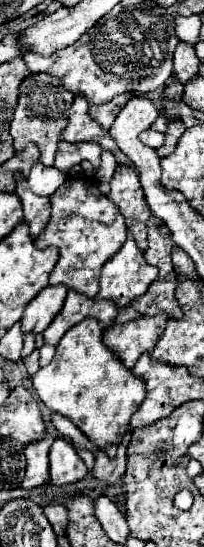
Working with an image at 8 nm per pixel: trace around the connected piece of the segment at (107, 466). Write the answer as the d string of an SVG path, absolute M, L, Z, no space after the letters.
M131 430L123 436L115 458L107 458L105 450L99 450L95 454L95 468L93 474L107 484L115 484L125 474L125 460L127 460L127 442L131 442Z

